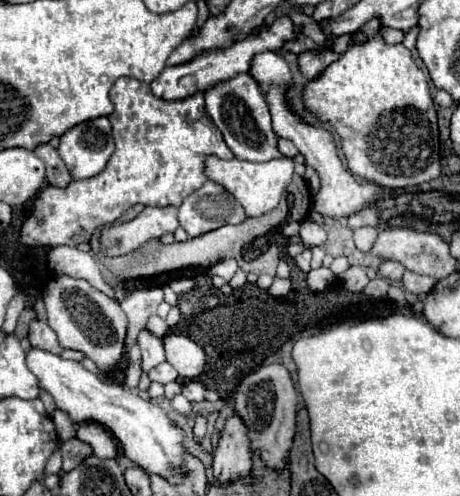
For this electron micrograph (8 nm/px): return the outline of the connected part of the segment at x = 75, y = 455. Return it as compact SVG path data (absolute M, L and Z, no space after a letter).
M69 439L63 441L61 445L61 453L63 453L63 471L71 471L73 467L77 467L85 457L91 455L91 447L79 439Z

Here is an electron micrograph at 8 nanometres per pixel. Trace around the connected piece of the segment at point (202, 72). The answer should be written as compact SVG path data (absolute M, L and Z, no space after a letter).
M279 17L279 19L275 19L275 23L267 31L263 31L259 35L249 35L247 39L237 41L227 49L205 51L205 53L197 55L195 59L191 59L187 63L181 63L181 65L175 65L175 67L165 67L163 73L151 83L151 91L161 99L183 99L183 97L189 97L197 91L205 91L205 89L213 87L213 83L219 83L221 79L231 79L233 75L247 73L249 67L251 67L253 55L257 55L261 51L279 51L281 45L287 39L293 39L293 35L297 31L299 29L291 23L291 19Z

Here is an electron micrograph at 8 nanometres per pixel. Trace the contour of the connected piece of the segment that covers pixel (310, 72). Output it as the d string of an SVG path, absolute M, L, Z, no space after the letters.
M317 51L317 53L303 53L299 55L299 69L307 79L319 77L339 55L335 51Z

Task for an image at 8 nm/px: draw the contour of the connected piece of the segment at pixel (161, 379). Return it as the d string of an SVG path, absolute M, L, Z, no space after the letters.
M165 361L165 363L161 363L161 365L157 365L157 367L153 367L151 371L149 371L149 379L151 381L157 381L157 383L169 383L169 381L177 381L177 371Z

